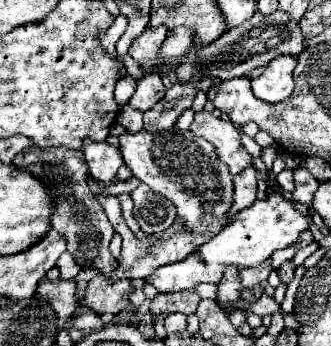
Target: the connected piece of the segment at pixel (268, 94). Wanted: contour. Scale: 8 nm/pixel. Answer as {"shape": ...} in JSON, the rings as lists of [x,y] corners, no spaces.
{"shape":[[[276,56],[266,70],[252,80],[254,96],[264,102],[280,102],[286,100],[294,90],[294,68],[296,58],[294,56]]]}

